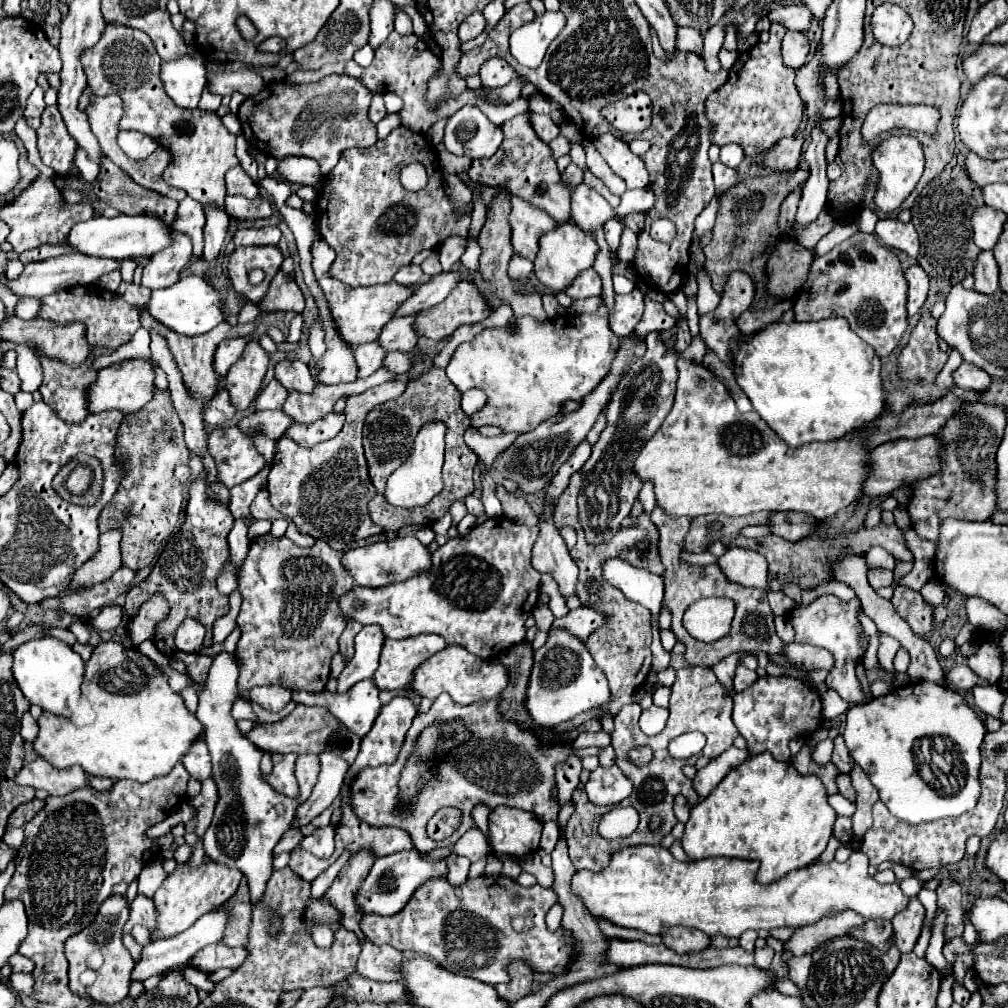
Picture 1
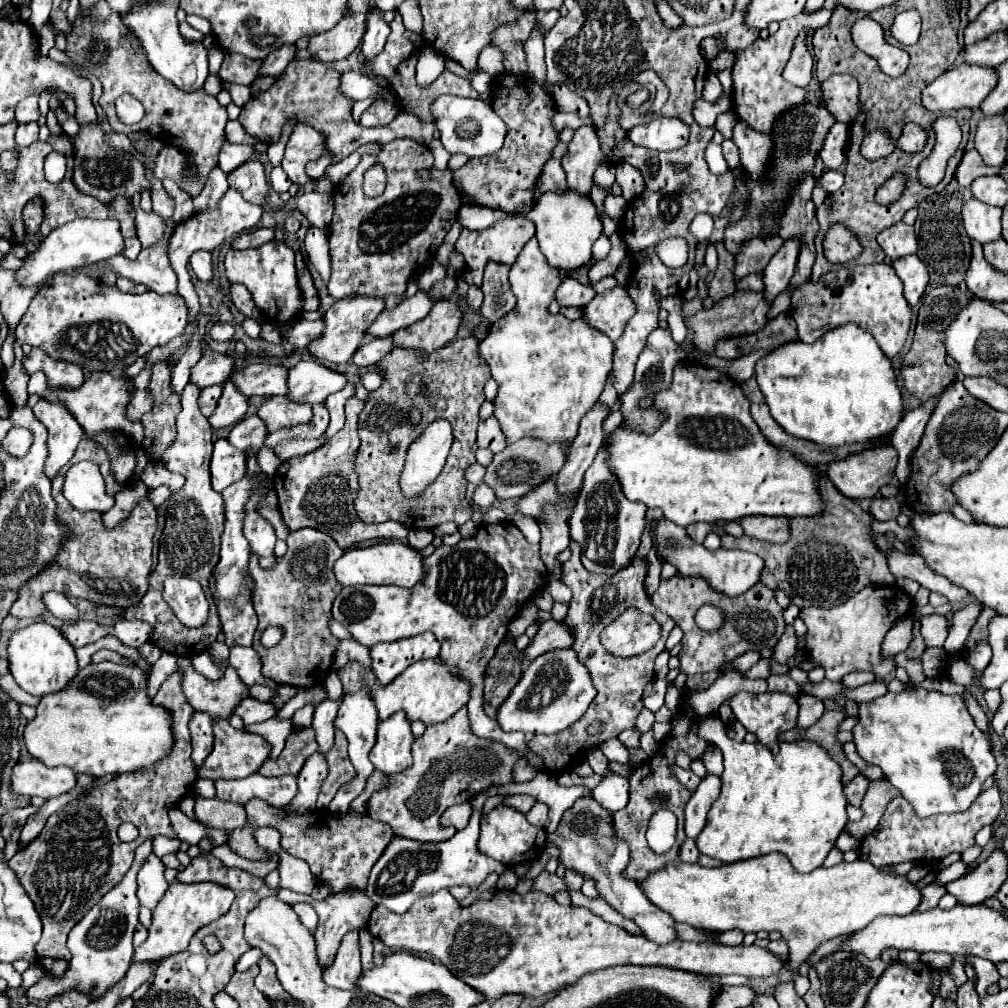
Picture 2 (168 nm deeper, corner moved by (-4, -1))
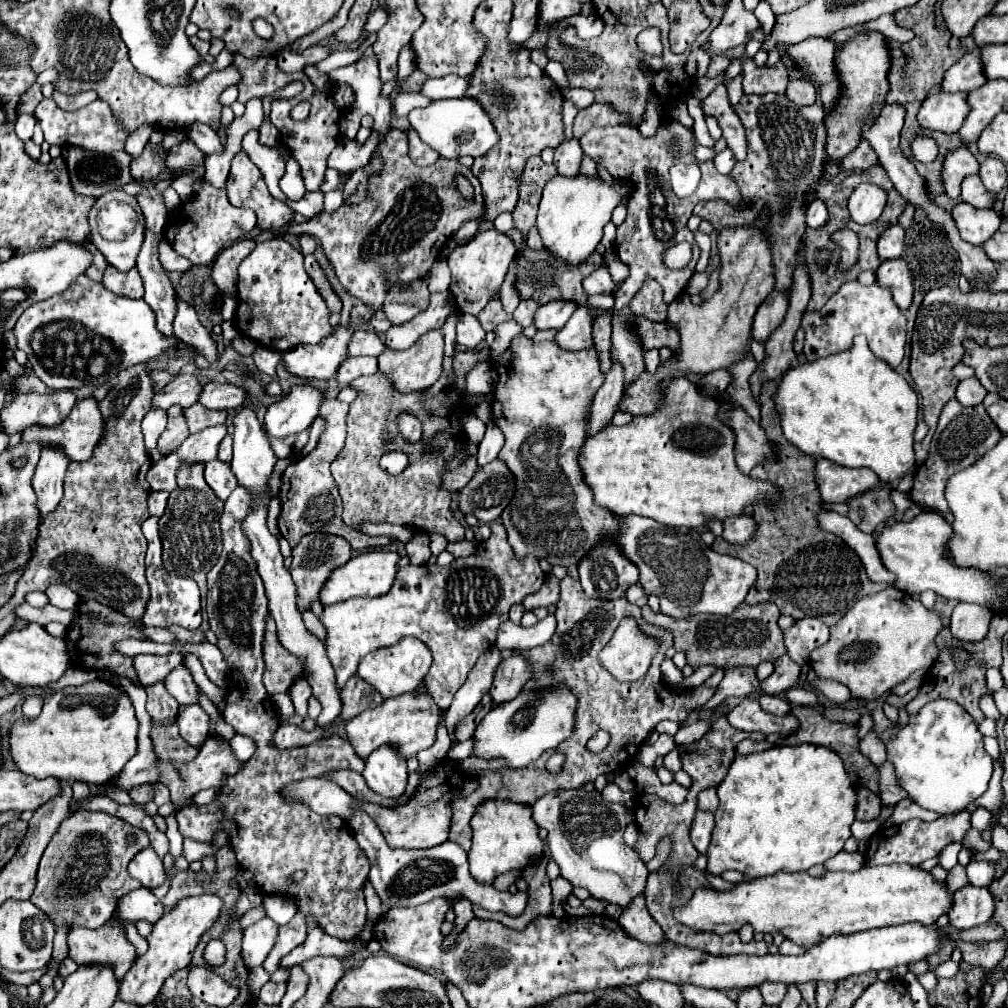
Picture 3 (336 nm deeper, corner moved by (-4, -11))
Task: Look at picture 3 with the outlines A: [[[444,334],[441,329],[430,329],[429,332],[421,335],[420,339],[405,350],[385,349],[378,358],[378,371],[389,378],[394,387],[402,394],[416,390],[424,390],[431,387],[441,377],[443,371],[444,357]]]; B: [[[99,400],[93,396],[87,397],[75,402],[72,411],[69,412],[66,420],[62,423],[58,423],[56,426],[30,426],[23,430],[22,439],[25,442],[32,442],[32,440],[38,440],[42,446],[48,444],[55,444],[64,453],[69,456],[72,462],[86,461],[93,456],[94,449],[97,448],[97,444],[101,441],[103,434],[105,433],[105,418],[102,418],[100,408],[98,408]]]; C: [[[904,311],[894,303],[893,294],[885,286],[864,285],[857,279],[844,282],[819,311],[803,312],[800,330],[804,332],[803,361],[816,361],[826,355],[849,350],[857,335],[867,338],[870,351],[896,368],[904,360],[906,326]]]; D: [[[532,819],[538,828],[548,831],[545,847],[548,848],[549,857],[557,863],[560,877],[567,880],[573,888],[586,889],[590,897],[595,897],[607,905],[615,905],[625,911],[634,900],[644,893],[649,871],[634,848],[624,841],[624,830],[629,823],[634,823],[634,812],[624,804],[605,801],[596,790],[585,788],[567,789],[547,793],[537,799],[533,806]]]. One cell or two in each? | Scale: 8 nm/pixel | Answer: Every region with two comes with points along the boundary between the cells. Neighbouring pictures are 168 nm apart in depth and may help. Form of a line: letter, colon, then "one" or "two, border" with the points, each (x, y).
A: one
B: one
C: one
D: one

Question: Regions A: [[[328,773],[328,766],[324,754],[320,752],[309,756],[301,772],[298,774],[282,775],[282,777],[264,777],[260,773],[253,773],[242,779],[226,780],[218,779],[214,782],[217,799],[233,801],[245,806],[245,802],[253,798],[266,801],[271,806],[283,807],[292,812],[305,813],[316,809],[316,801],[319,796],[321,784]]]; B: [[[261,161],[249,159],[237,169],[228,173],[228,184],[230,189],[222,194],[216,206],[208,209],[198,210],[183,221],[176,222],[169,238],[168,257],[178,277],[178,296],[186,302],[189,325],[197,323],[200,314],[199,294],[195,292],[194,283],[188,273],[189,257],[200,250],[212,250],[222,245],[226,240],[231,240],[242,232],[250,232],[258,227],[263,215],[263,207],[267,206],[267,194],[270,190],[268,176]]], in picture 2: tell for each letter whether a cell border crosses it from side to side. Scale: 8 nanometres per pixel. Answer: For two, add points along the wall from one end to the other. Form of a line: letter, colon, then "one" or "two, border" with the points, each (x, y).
A: two, border (298, 774), (295, 798), (284, 808)
B: two, border (230, 188), (234, 188), (245, 199), (258, 204), (262, 208)

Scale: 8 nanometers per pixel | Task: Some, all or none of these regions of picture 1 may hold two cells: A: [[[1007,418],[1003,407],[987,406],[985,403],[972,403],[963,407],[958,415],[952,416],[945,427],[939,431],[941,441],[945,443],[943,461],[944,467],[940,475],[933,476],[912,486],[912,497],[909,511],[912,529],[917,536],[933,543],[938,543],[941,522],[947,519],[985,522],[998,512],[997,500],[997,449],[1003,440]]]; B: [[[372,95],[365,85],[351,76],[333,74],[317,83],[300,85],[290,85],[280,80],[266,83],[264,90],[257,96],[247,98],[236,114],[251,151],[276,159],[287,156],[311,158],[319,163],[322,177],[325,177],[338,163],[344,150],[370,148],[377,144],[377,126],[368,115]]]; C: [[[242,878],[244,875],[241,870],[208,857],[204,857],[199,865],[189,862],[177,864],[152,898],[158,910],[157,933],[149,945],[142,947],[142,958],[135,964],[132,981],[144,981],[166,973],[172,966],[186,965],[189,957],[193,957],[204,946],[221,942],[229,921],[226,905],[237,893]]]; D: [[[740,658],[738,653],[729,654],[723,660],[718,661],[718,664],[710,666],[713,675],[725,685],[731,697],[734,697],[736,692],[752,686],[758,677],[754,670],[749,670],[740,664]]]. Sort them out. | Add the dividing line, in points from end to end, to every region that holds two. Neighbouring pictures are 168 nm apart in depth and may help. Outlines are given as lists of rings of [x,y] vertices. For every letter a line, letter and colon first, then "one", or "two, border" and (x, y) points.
A: one
B: one
C: two, border (226, 904), (222, 903), (205, 912), (184, 931), (166, 938), (155, 939)
D: two, border (740, 664), (734, 670), (731, 682), (735, 693)

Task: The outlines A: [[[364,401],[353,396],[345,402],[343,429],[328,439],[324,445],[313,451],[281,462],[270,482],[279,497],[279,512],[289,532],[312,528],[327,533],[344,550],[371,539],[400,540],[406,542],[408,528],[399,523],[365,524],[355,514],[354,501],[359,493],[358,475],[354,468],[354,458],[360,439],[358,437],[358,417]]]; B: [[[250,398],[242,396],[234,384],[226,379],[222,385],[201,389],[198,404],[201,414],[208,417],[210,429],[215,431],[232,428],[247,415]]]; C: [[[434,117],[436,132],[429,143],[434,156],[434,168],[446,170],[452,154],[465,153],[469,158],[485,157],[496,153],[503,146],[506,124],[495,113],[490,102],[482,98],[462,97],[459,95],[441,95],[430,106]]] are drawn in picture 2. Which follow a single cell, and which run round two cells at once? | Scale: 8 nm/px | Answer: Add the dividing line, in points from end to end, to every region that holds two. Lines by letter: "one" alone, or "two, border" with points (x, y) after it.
A: one
B: two, border (222, 385), (216, 407), (209, 414), (208, 418)
C: two, border (437, 130), (439, 134), (438, 139), (451, 154)

